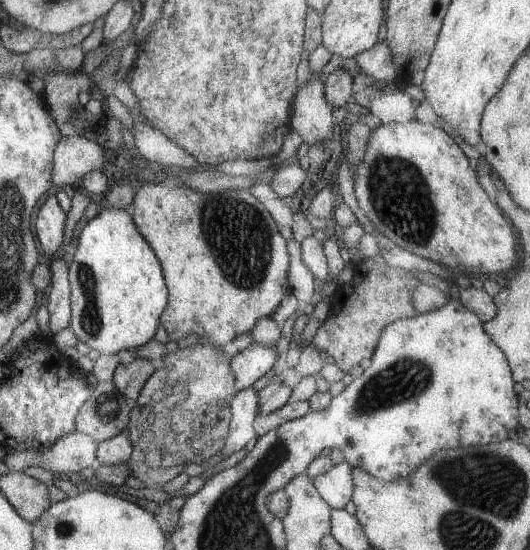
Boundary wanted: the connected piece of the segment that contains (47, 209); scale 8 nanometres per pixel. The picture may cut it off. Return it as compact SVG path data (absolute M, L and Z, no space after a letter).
M54 195L47 198L38 213L36 236L42 252L51 258L61 253L63 248L66 217L67 213L64 213Z

